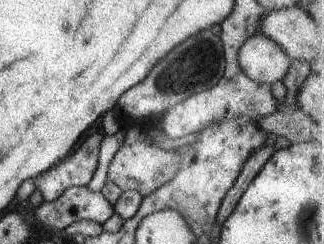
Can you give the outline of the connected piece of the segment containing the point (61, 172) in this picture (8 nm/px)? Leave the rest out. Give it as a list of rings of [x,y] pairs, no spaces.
[[[96,132],[91,136],[88,136],[76,150],[72,150],[58,166],[49,168],[47,171],[44,171],[44,174],[40,174],[36,178],[35,187],[40,190],[43,196],[44,201],[53,201],[56,200],[59,196],[62,196],[62,193],[71,186],[82,187],[86,186],[96,168],[98,166],[98,153],[100,152],[100,142],[102,142],[103,136],[100,135],[100,132]]]

